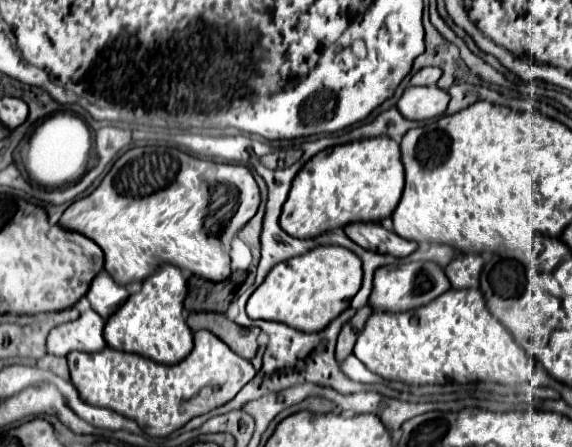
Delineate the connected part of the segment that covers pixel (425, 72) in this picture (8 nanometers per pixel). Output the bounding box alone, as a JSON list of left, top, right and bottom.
[411,67,441,85]

